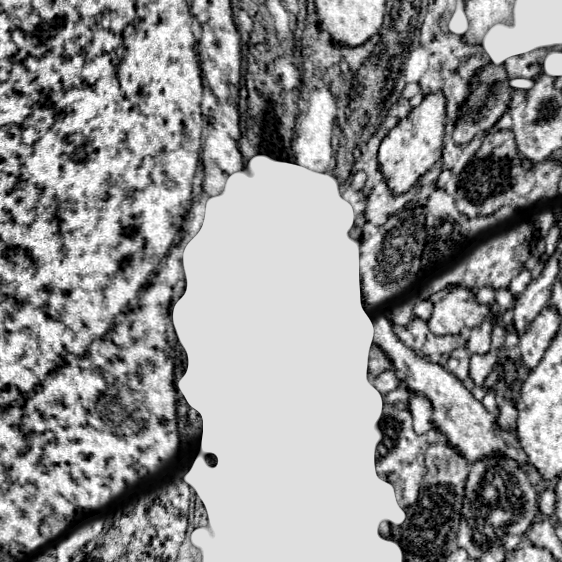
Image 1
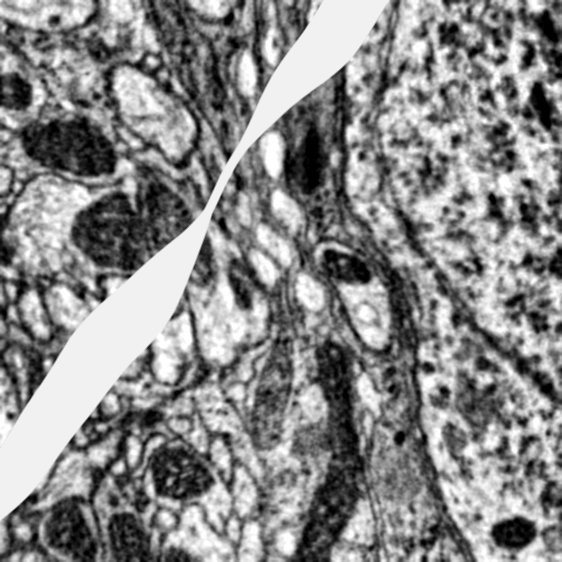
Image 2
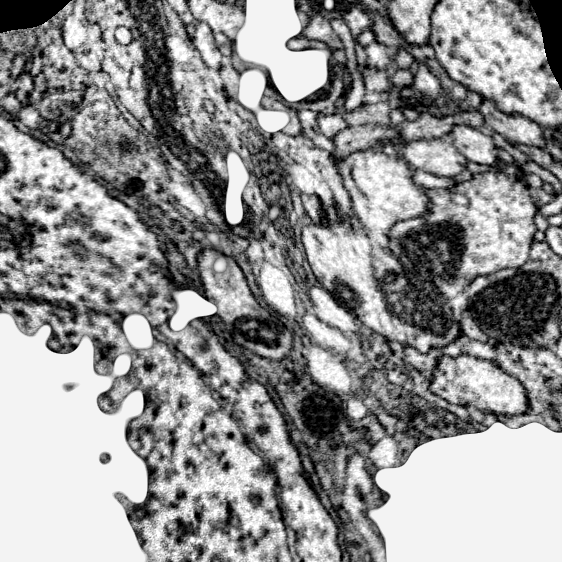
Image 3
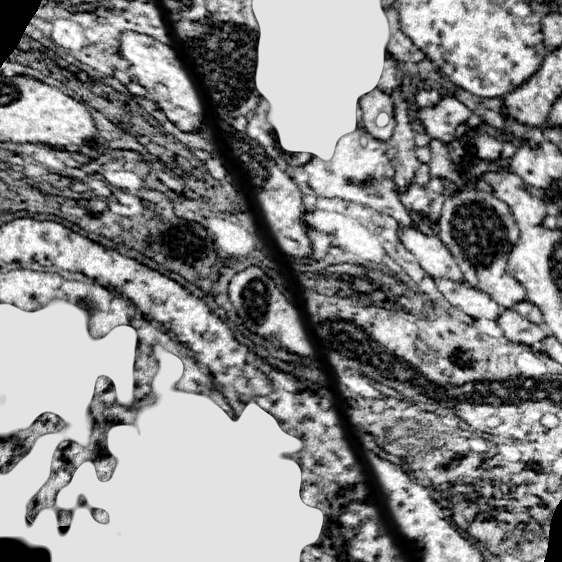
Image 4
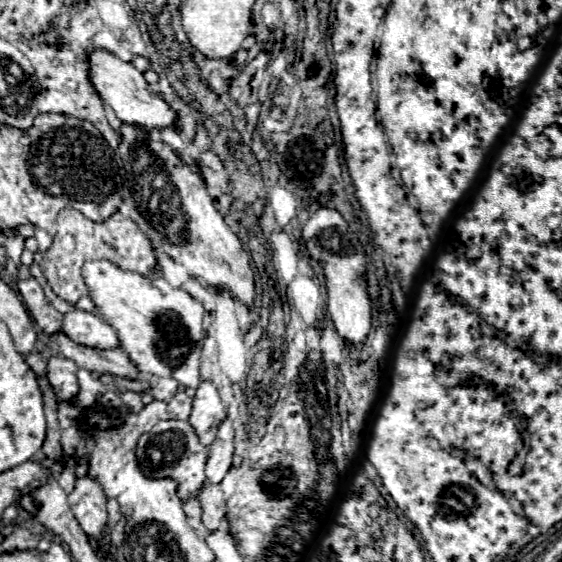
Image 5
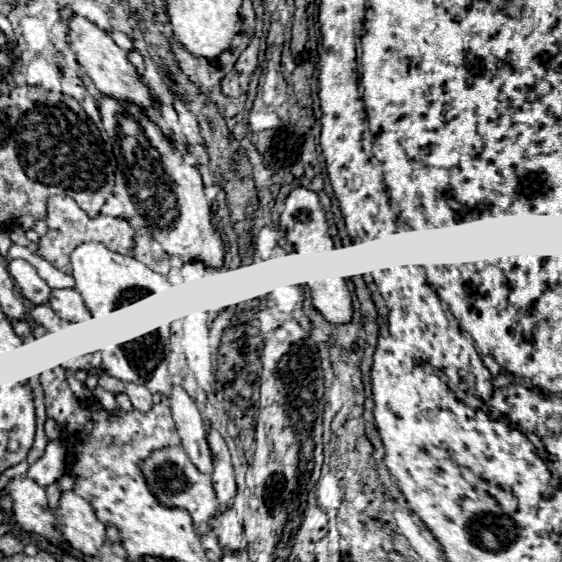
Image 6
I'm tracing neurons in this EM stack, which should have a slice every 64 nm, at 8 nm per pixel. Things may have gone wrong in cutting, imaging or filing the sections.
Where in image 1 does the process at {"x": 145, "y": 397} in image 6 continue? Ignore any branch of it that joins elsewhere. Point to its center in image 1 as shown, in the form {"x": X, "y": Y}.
{"x": 385, "y": 384}

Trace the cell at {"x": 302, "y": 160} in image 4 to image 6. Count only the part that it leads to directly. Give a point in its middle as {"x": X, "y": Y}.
{"x": 68, "y": 225}

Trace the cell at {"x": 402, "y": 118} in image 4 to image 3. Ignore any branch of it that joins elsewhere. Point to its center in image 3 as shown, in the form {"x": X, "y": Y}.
{"x": 345, "y": 141}

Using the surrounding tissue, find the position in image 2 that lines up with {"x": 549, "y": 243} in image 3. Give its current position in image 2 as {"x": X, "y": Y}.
{"x": 11, "y": 185}

